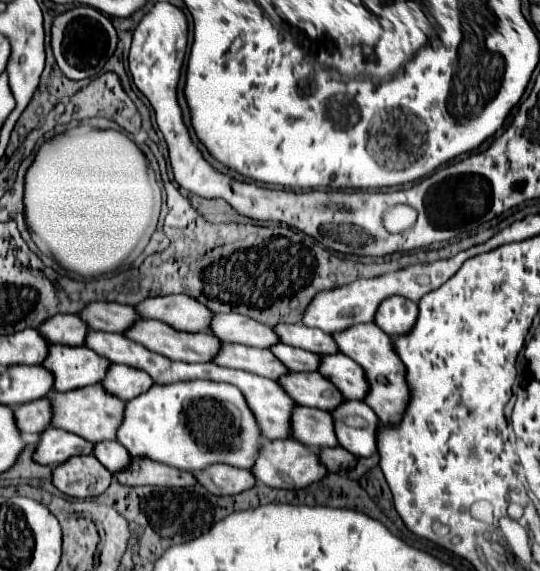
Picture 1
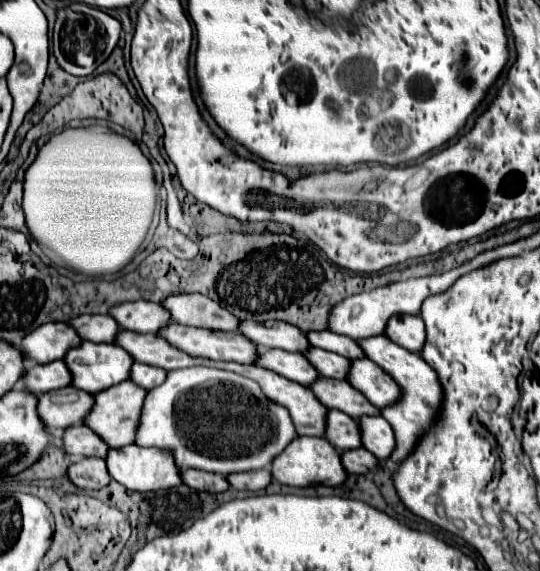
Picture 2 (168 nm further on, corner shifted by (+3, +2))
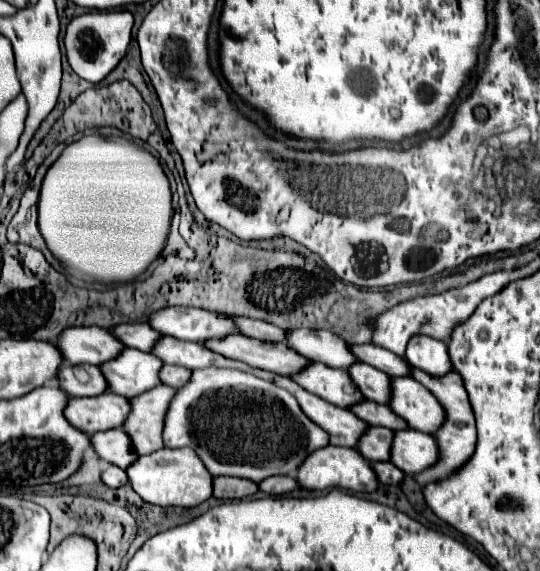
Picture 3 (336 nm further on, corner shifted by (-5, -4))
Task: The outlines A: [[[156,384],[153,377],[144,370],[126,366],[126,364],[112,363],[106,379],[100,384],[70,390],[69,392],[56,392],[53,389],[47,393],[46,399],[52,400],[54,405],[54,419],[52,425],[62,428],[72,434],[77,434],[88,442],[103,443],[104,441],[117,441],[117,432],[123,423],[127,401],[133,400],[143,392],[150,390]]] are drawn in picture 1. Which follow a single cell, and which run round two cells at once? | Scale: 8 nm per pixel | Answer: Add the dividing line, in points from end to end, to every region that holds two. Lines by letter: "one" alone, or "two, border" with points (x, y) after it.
A: two, border (100, 382), (108, 391), (113, 392), (126, 401)

